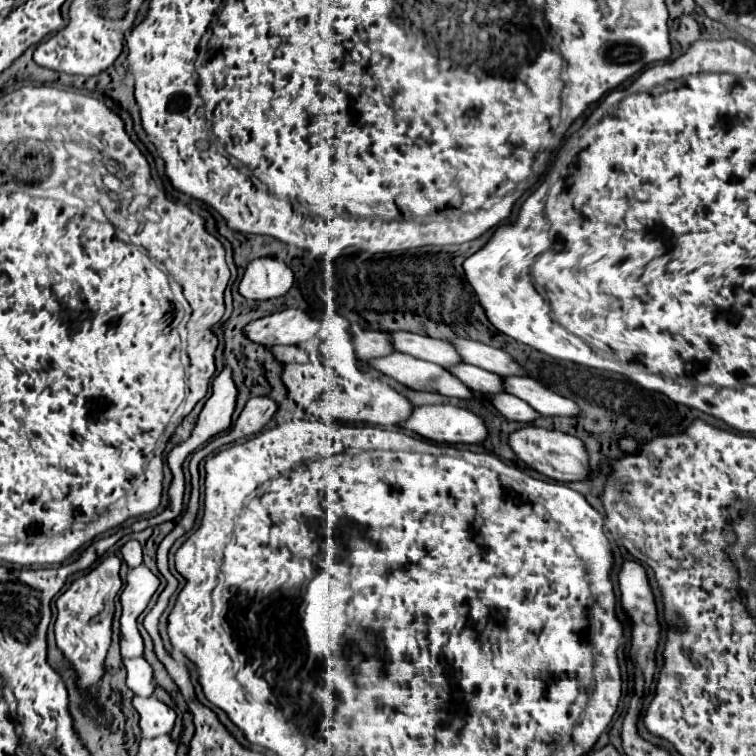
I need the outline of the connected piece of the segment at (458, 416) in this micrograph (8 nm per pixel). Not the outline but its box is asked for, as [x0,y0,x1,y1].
[401,404,487,444]

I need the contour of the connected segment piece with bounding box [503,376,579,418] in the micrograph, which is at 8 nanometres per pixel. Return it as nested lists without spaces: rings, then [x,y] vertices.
[[[507,376],[503,378],[503,384],[507,394],[525,400],[541,416],[567,416],[567,418],[579,416],[579,406],[573,400],[567,400],[557,392],[551,392],[547,386],[539,384],[537,380],[531,380],[529,376],[525,378]]]

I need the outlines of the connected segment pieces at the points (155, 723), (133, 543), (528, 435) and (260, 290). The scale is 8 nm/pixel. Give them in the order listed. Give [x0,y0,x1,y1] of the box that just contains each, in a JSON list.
[[133,696,177,738],[123,540,143,568],[509,426,589,482],[239,256,293,300]]

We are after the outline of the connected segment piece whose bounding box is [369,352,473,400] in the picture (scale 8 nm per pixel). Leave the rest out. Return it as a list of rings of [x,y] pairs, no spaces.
[[[395,352],[385,358],[373,358],[369,360],[369,366],[413,390],[437,392],[443,396],[455,396],[463,400],[473,398],[473,390],[465,386],[459,378],[455,378],[447,368],[425,360],[417,360],[407,354]]]

